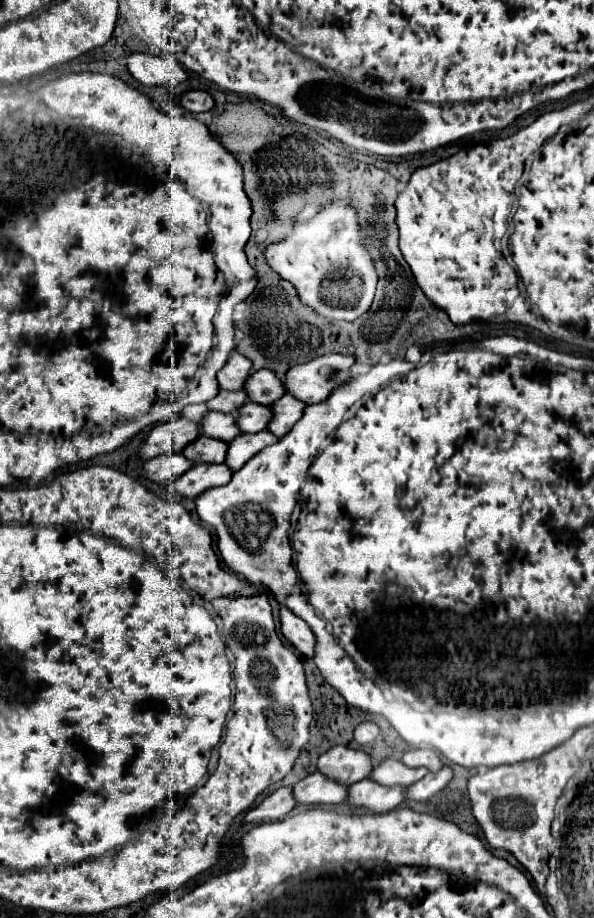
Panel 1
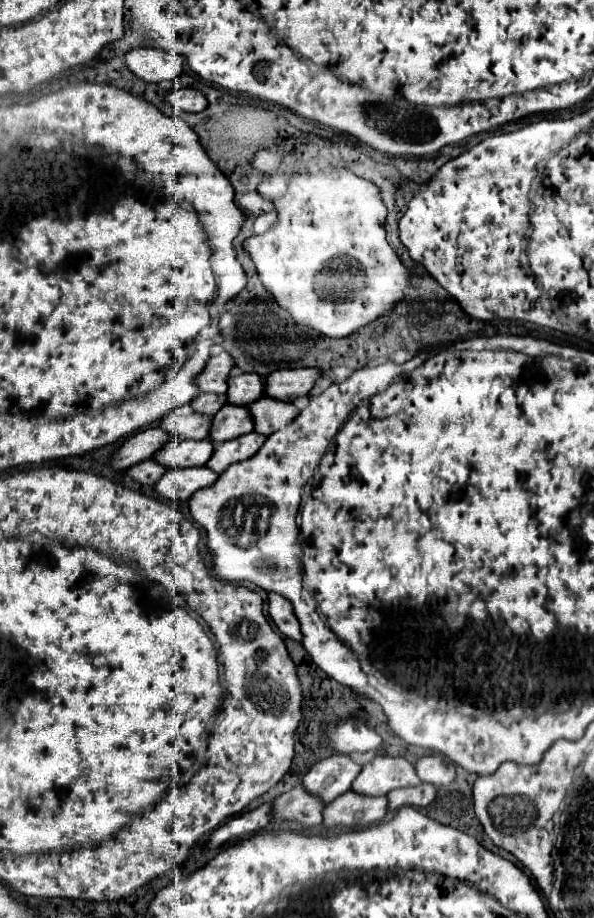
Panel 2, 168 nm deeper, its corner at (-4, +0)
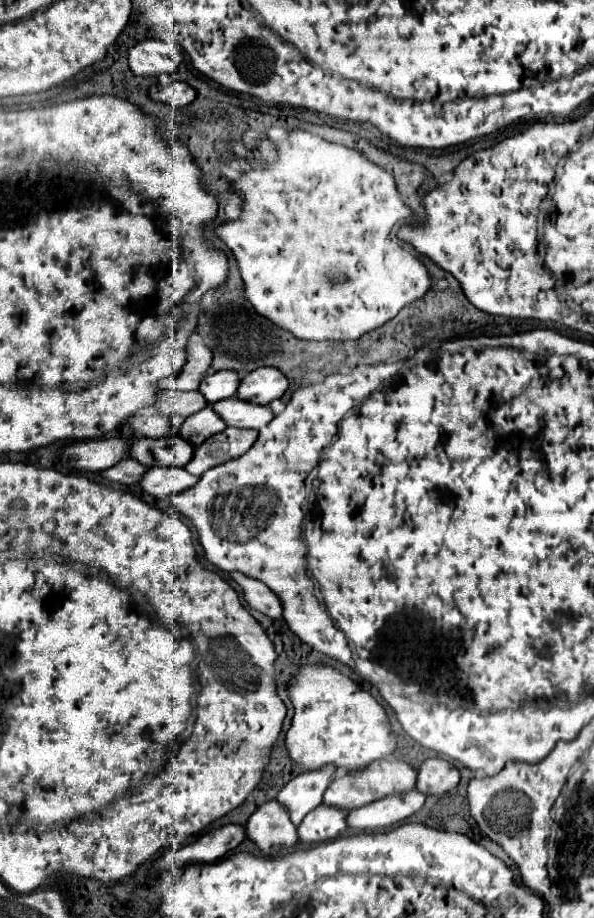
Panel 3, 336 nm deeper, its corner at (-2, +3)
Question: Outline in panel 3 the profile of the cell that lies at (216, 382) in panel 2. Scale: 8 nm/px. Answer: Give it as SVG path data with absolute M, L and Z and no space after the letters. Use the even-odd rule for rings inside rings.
M195 342L187 346L187 364L175 376L163 380L159 386L163 390L197 390L205 372L213 362L213 352L203 344Z

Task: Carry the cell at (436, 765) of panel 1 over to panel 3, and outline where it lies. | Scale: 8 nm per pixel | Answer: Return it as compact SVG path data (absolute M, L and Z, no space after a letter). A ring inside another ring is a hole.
M427 758L417 776L417 788L425 794L445 794L459 784L459 770L443 758Z

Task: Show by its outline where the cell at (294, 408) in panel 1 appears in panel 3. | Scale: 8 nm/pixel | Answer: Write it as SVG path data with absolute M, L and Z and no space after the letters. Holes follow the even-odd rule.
M239 398L221 400L219 404L211 404L211 406L215 408L215 412L219 412L219 416L223 416L227 426L235 426L235 428L261 430L275 416L271 406L259 406Z

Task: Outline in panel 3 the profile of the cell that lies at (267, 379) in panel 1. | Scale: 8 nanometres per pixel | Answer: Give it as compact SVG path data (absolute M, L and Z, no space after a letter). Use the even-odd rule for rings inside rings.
M221 370L221 372L205 376L199 386L199 392L203 392L203 396L207 396L209 404L215 404L219 400L233 398L239 390L239 384L241 384L241 378L237 372Z

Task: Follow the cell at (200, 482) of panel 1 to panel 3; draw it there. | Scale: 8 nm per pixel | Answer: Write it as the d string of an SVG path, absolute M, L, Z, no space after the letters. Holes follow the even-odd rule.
M155 466L147 470L147 476L143 476L143 490L149 492L155 498L169 500L173 494L183 492L199 482L199 476L189 474L185 468L165 468Z

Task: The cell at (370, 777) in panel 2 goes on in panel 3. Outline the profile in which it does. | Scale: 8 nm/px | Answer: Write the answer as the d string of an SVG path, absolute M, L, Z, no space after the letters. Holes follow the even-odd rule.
M391 758L391 760L375 760L363 770L339 774L329 784L329 788L327 788L325 796L323 796L323 802L331 804L331 806L339 806L343 810L355 810L355 808L371 804L371 802L387 796L387 794L399 794L399 792L411 790L415 786L415 780L417 780L417 772L407 762L395 760L395 758Z

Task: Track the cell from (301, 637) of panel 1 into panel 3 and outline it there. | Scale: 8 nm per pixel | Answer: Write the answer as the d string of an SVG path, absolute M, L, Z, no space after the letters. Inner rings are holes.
M239 572L237 574L231 574L231 576L243 588L245 600L247 600L247 604L253 610L257 610L257 612L261 612L261 614L265 614L269 618L275 618L275 620L279 620L283 616L281 602L277 600L277 596L267 586L263 586L259 580L247 578L247 576L239 574Z

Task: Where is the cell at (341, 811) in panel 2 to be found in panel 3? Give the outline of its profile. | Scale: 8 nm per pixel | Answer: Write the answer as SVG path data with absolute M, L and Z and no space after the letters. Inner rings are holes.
M321 804L311 814L307 814L303 818L303 822L299 824L299 828L297 828L299 840L305 844L333 840L347 830L347 816L349 816L347 810L341 810L341 808L335 808L329 804Z

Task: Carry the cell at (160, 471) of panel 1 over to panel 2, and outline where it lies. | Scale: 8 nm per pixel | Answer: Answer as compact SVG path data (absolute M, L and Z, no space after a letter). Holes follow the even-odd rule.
M149 459L149 461L141 461L141 463L133 465L131 469L125 471L125 475L127 475L129 479L141 483L141 485L155 485L157 479L159 479L165 471L167 471L167 469L165 469L163 465L159 465L159 463L155 463L153 459Z

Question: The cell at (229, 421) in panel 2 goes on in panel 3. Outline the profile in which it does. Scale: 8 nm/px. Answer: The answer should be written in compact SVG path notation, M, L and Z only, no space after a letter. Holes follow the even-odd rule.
M207 406L207 408L203 408L203 410L199 410L195 416L189 416L189 418L183 422L183 428L179 428L177 434L179 434L181 438L185 438L187 442L199 446L199 444L203 444L209 436L219 434L219 432L223 432L225 428L227 428L225 420L223 420L211 406Z

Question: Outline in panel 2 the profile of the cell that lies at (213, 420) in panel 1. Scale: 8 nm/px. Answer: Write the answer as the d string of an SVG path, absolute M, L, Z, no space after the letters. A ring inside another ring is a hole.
M189 405L175 407L163 421L161 427L179 439L207 439L211 417L195 413Z

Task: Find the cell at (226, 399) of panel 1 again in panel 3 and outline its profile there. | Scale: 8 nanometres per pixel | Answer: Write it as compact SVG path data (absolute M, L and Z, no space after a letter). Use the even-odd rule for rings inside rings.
M163 390L159 396L159 404L155 408L167 416L191 416L207 406L207 400L201 392L179 392L179 390Z

